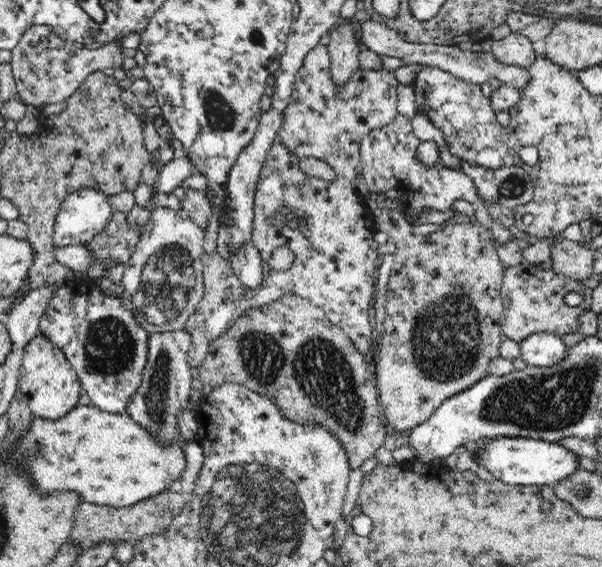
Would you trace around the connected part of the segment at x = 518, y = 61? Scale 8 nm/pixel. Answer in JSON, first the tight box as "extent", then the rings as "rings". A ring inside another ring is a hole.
{"extent":[491,32,536,69],"rings":[[[512,32],[504,39],[493,42],[491,51],[500,63],[525,69],[534,63],[536,57],[532,42],[527,37]]]}

